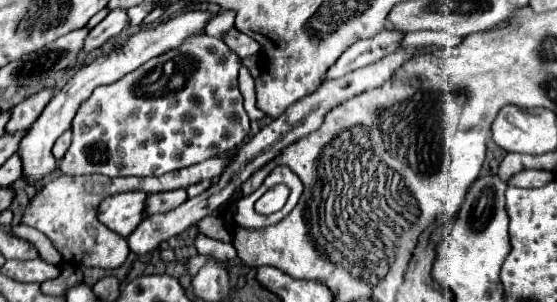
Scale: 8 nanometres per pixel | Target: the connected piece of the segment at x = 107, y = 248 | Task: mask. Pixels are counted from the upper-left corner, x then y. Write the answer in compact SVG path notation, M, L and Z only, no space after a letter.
M214 157L208 161L202 161L198 165L178 169L174 173L166 173L162 177L120 177L120 179L108 179L104 175L82 175L82 177L68 177L58 175L56 179L50 179L44 183L44 189L36 193L36 197L30 201L22 223L30 225L38 231L42 231L56 251L65 261L72 262L83 267L102 267L102 269L116 269L120 267L128 257L128 243L124 237L110 233L100 221L98 221L98 205L108 195L118 195L124 191L146 191L146 193L158 193L158 191L174 191L182 187L190 187L198 181L218 177L226 165L230 163L230 157Z

